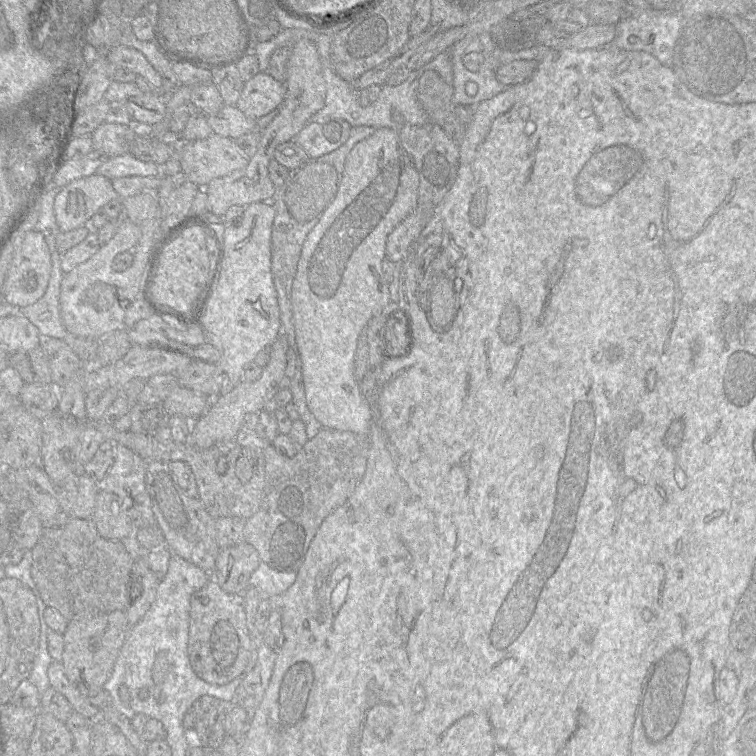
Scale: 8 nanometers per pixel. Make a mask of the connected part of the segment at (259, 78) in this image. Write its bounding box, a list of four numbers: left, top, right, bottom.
[236,72,285,121]

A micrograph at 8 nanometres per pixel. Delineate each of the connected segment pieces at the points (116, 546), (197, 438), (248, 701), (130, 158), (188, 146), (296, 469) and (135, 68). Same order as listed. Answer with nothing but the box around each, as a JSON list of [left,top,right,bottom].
[[31,518,135,621],[188,334,288,449],[230,641,277,714],[96,152,161,179],[177,133,248,188],[243,428,369,572],[108,45,161,90]]

